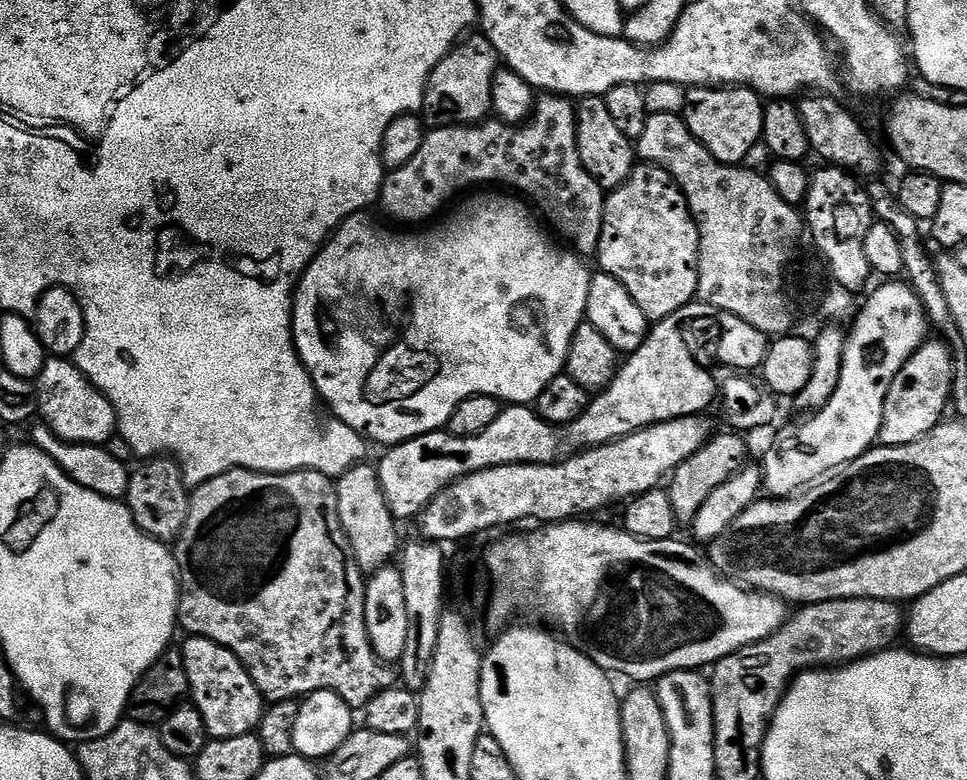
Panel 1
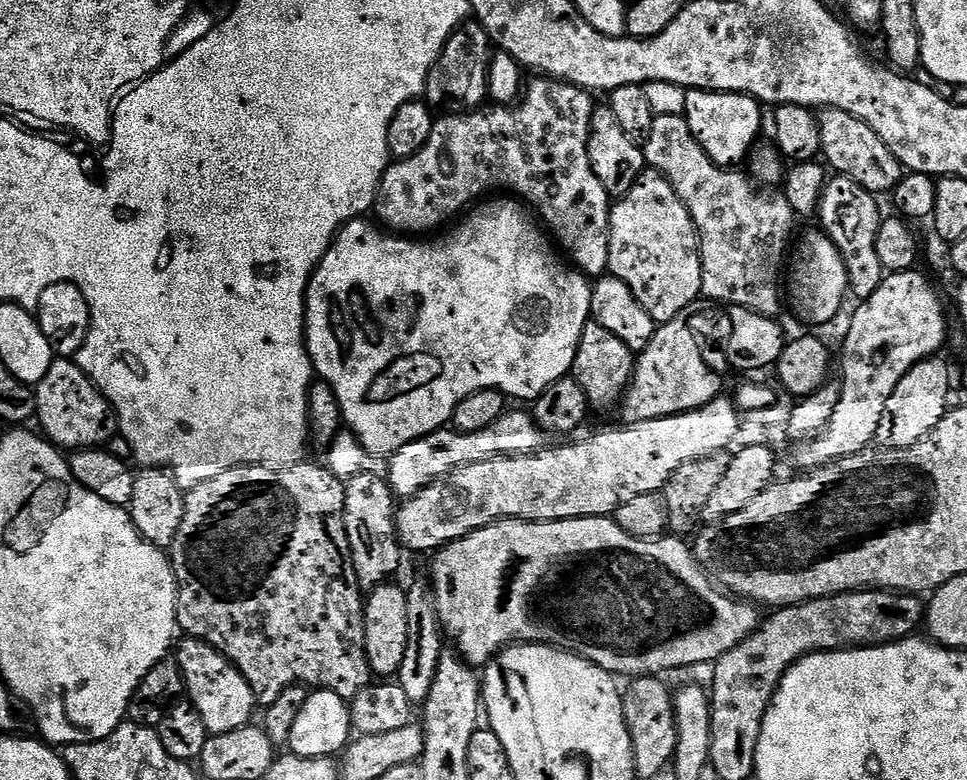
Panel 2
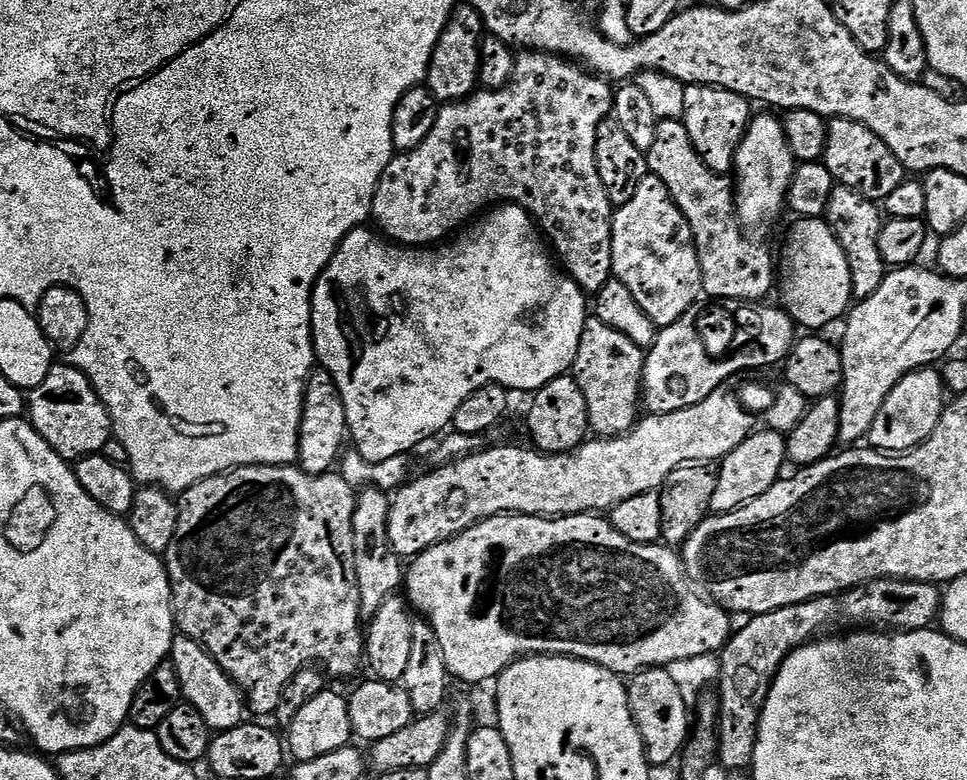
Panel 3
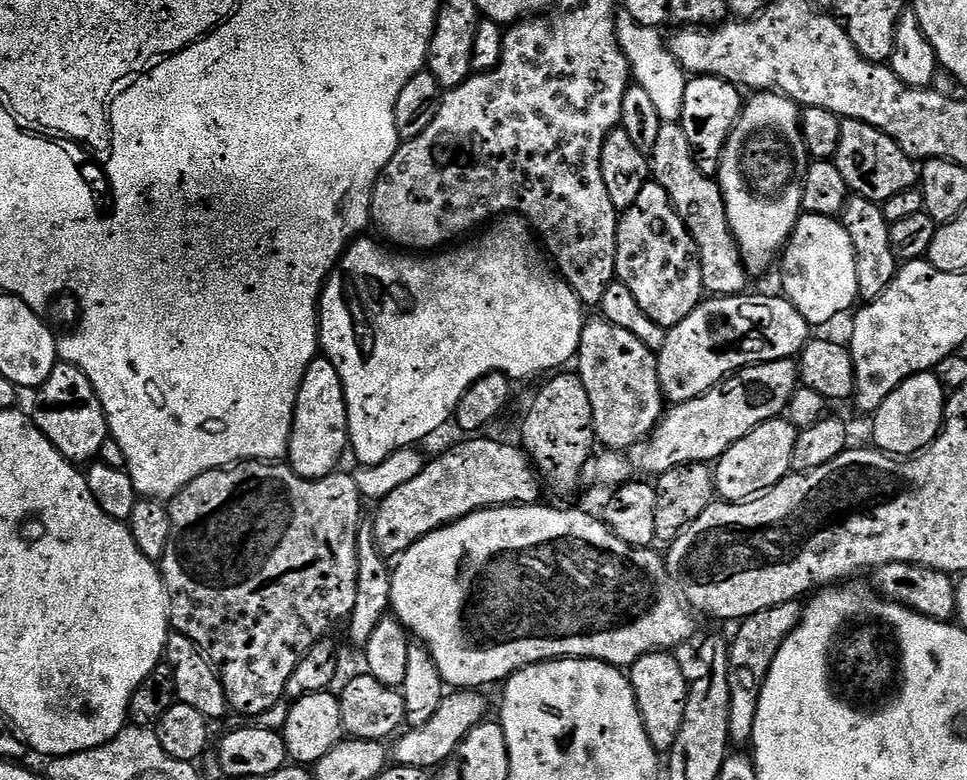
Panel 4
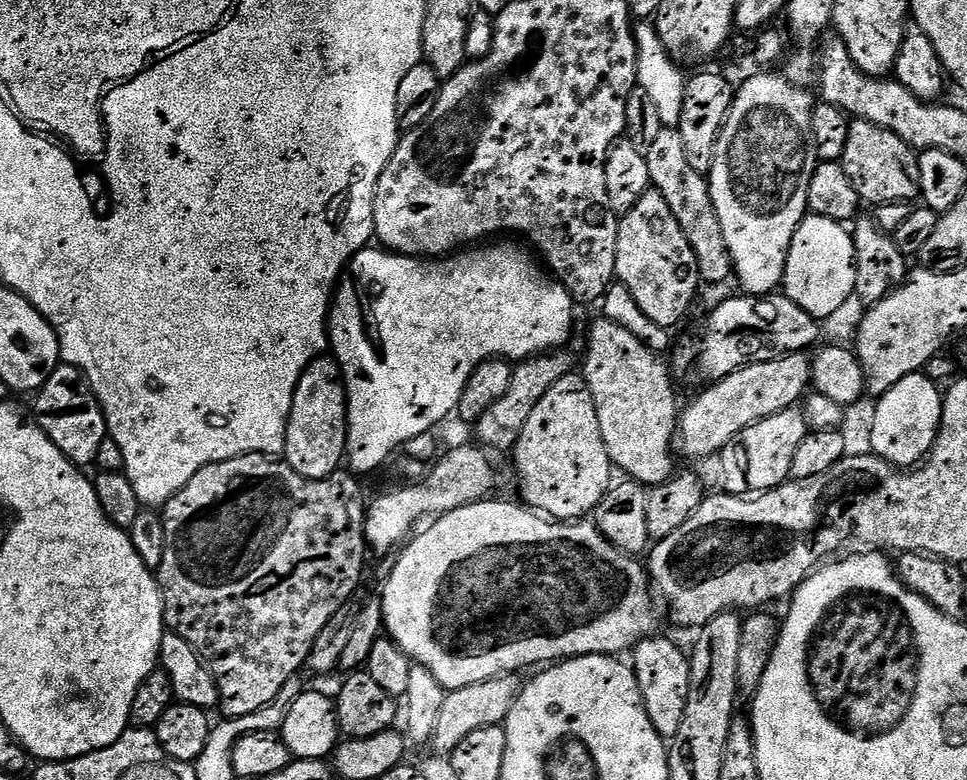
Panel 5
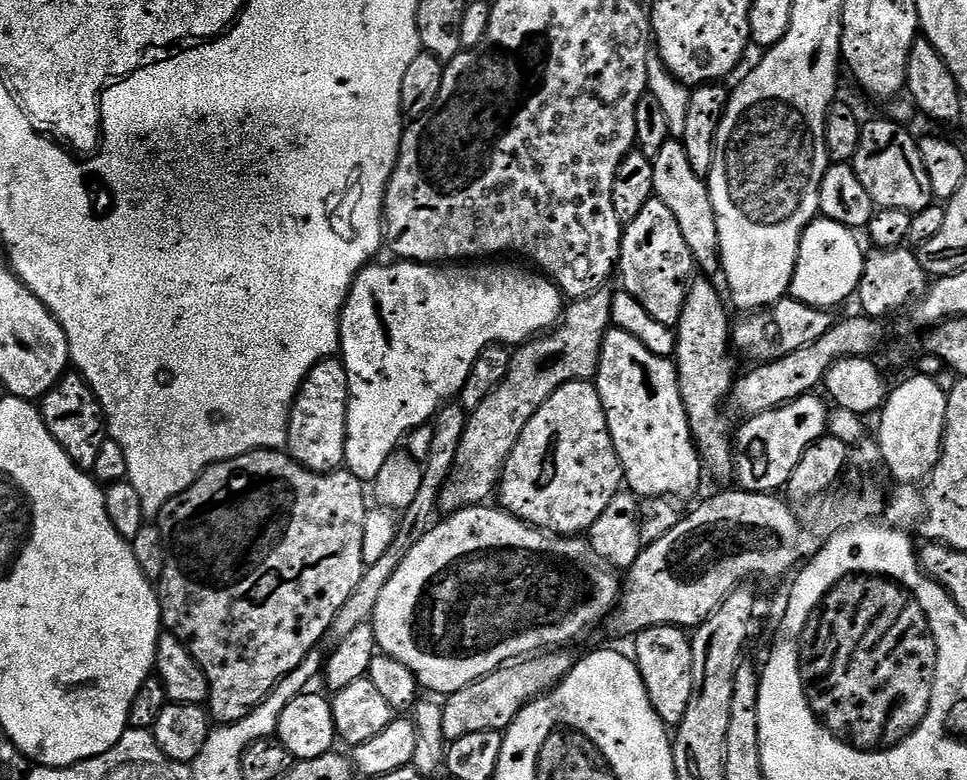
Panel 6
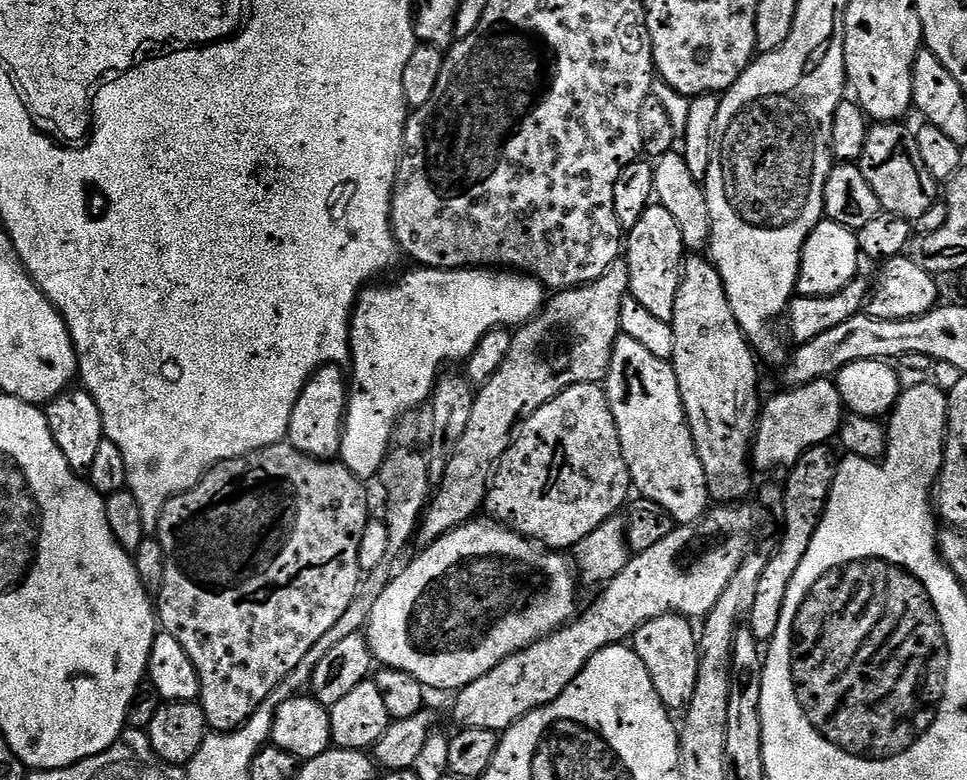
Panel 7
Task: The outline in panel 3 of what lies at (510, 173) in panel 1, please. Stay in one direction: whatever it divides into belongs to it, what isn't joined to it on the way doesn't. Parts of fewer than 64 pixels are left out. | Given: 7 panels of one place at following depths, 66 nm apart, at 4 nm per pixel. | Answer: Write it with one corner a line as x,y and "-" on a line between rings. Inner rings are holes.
521,51
516,56
516,65
512,71
512,77
508,79
507,84
503,88
477,90
467,100
443,105
437,111
434,130
430,130
430,134
426,134
426,138
422,138
422,142
418,146
414,146
414,150
393,155
392,161
386,166
386,170
382,174
374,194
371,219
374,221
374,224
376,220
377,225
375,224
375,227
389,241
401,246
432,246
445,238
451,237
457,230
463,229
469,221
479,217
485,210
503,203
516,204
532,215
533,220
536,221
542,233
543,239
550,245
559,267
567,275
571,276
574,283
579,288
583,288
585,293
595,294
598,290
602,290
602,286
606,286
608,280
613,279
612,213
614,205
612,205
610,198
606,194
606,186
602,186
602,178
598,178
598,164
596,162
598,126
602,126
602,122
611,117
613,95
613,85
605,77
597,76
591,71
585,70
579,63
562,56
550,56
547,52

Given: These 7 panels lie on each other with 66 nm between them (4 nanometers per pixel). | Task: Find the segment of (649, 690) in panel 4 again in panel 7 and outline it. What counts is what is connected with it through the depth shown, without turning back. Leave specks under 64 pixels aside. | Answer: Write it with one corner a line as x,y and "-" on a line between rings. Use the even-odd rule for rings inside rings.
669,614
643,624
630,640
630,647
642,658
642,666
650,670
650,682
654,682
658,698
670,710
687,709
694,698
694,682
698,682
698,632
695,627
692,629
692,624
687,616

